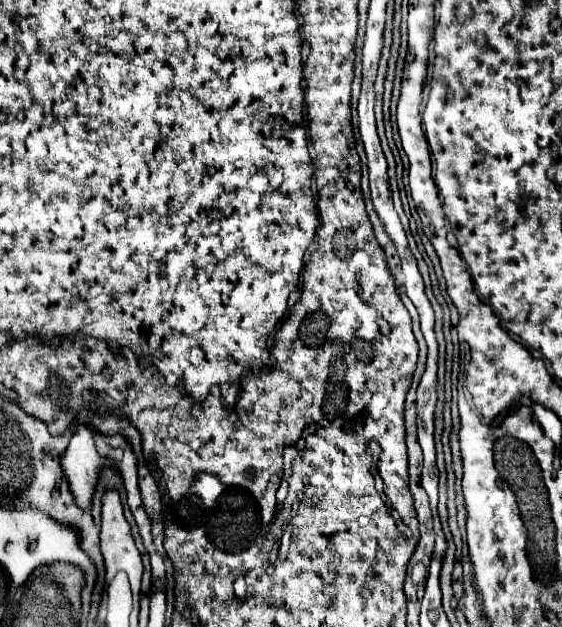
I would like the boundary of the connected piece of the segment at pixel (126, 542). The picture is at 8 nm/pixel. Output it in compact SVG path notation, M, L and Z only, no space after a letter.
M106 490L102 496L102 532L100 532L100 548L104 554L106 564L106 578L108 568L124 570L134 586L134 600L138 610L140 598L140 578L142 578L142 558L130 534L130 524L122 514L120 494L116 490Z

